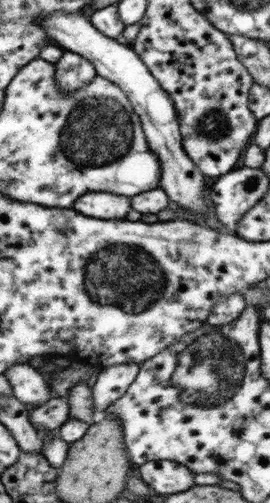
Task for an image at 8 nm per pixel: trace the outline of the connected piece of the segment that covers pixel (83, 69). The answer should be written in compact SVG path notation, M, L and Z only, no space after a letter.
M64 50L55 64L56 81L63 92L79 91L98 75L95 65L79 53Z

